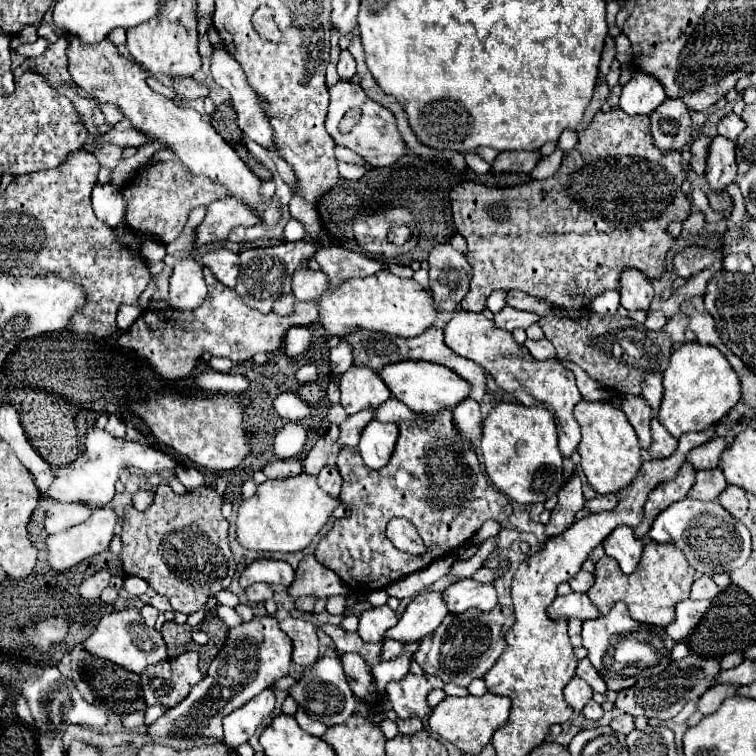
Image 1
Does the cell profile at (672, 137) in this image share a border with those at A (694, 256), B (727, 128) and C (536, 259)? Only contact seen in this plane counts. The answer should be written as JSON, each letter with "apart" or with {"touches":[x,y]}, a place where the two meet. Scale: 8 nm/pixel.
{"A":"apart","B":"apart","C":{"touches":[653,143]}}

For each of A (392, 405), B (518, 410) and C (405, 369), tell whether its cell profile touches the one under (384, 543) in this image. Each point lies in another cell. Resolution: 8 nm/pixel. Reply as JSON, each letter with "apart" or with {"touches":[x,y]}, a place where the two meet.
{"A":{"touches":[407,419]},"B":{"touches":[497,488]},"C":{"touches":[435,412]}}

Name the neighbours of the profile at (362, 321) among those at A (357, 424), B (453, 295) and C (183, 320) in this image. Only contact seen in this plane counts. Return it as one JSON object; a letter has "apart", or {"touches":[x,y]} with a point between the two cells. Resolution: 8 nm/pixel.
{"A":"apart","B":{"touches":[432,299]},"C":{"touches":[314,303]}}

